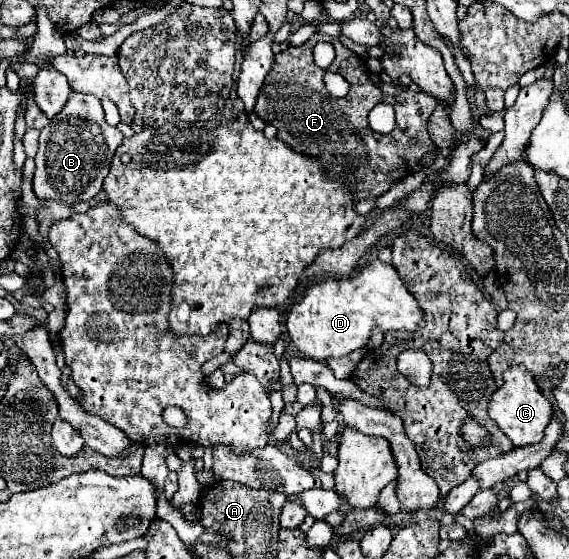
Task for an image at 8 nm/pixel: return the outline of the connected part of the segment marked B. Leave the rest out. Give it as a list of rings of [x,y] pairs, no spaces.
[[[73,91],[61,113],[41,131],[39,151],[35,155],[35,195],[39,199],[55,199],[65,203],[93,199],[103,187],[113,153],[121,141],[123,135],[105,121],[101,101],[87,93]]]

